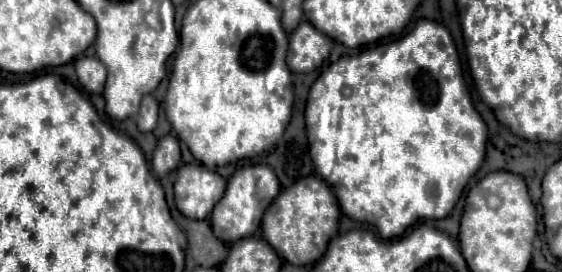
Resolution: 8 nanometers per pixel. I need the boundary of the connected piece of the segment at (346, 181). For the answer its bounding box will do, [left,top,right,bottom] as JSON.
[304,19,488,239]

